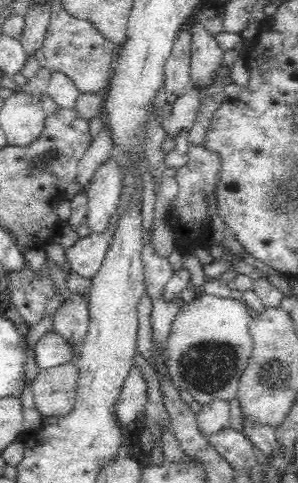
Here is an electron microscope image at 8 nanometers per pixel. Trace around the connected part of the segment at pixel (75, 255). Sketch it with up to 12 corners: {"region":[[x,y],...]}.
{"region":[[107,233],[77,238],[64,251],[70,269],[92,278],[101,267]]}

